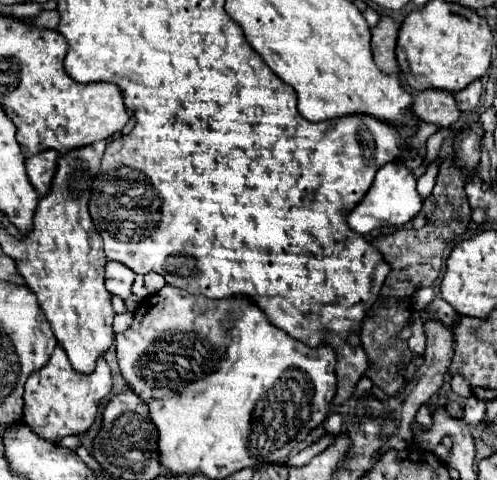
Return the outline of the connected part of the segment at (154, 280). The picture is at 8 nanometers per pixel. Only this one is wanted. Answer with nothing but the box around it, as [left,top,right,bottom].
[145,272,165,294]

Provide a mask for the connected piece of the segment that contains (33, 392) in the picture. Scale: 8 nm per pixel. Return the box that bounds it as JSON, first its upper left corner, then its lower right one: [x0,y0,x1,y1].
[23,346,111,442]

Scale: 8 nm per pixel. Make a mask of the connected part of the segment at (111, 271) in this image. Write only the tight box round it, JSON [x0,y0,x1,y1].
[105,262,135,300]

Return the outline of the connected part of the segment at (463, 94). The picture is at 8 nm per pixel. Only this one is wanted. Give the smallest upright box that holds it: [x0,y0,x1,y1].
[455,80,481,112]

